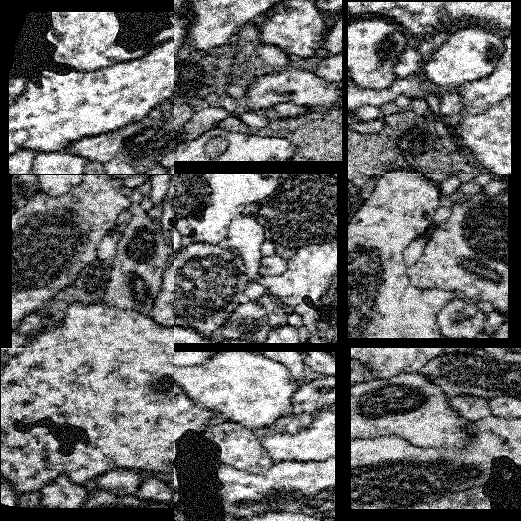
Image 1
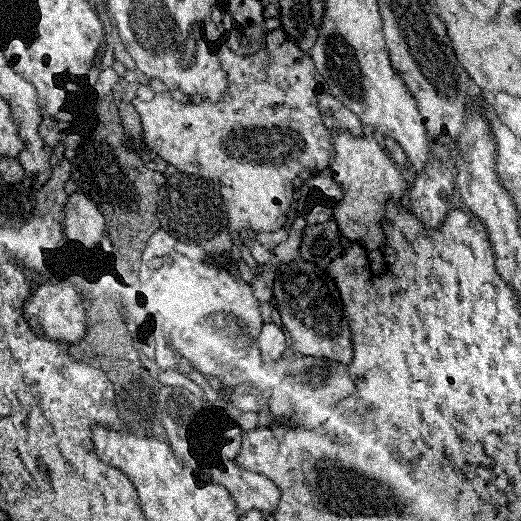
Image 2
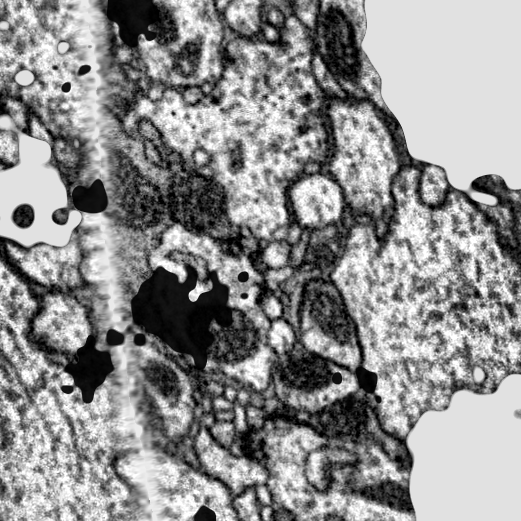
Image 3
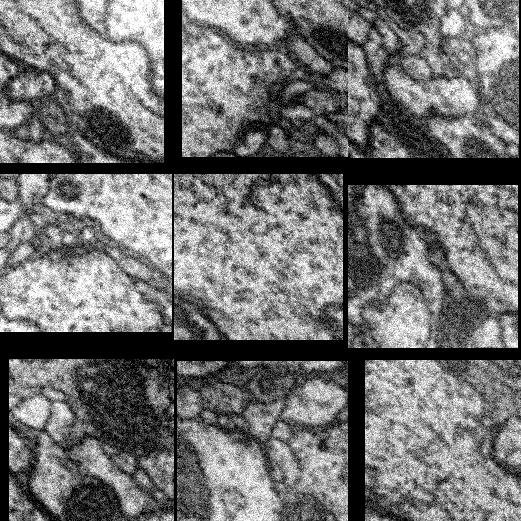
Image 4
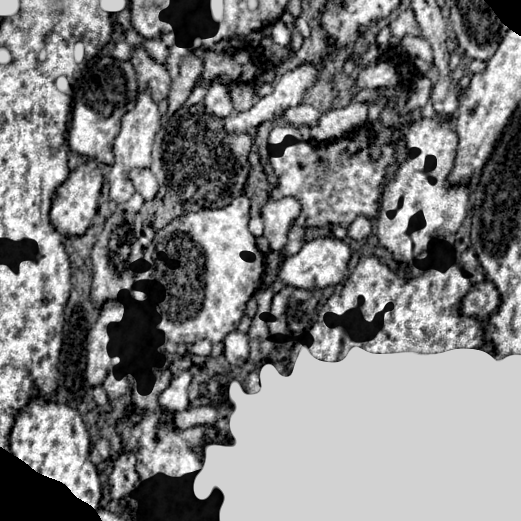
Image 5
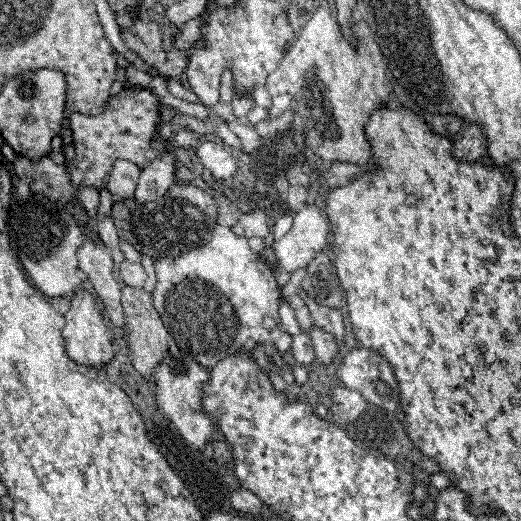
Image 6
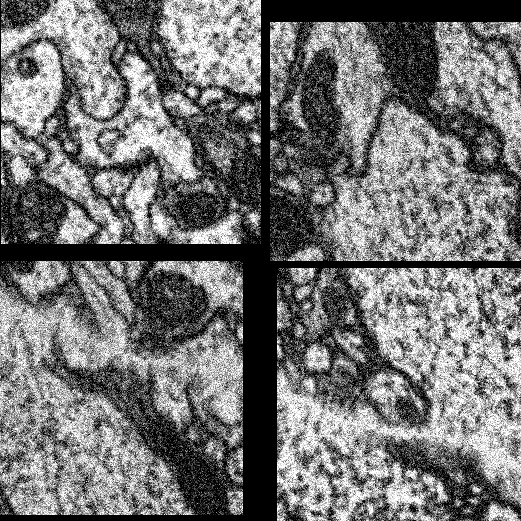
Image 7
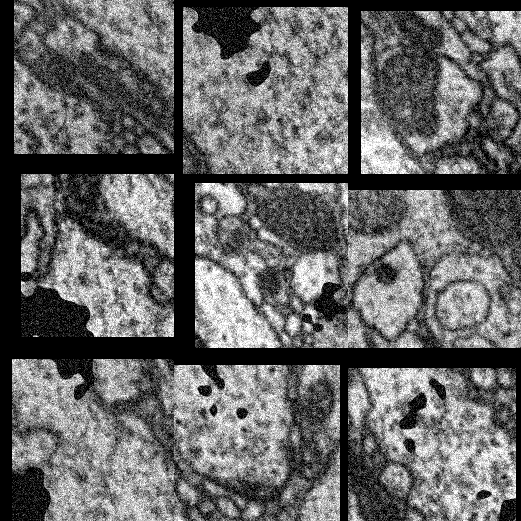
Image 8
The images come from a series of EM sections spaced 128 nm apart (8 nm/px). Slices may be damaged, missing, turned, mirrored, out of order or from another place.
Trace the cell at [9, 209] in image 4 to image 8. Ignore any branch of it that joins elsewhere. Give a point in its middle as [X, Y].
[479, 46]

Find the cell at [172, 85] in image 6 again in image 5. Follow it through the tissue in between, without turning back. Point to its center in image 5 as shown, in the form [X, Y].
[281, 34]

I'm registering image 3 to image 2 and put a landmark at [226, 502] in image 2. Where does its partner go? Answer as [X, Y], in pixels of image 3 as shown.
[218, 490]

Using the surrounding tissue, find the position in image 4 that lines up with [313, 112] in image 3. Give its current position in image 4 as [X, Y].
[243, 45]

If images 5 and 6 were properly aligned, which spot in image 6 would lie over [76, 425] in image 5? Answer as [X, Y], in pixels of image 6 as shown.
[217, 504]

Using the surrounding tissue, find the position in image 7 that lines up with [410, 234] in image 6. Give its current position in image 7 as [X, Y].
[411, 253]

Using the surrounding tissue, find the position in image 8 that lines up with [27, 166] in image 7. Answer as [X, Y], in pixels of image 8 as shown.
[394, 22]

